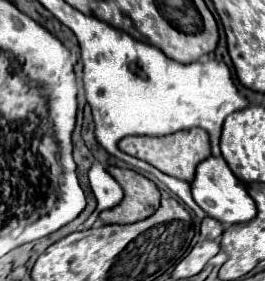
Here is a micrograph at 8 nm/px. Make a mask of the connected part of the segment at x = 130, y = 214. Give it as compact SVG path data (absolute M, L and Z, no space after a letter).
M108 166L106 170L122 186L124 198L118 206L100 214L100 220L104 224L132 224L156 212L156 208L160 206L160 192L152 180L134 170L116 166Z

